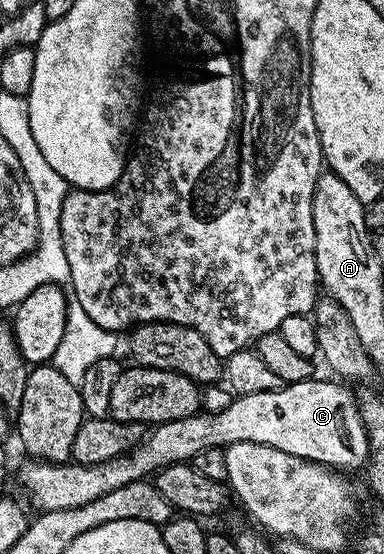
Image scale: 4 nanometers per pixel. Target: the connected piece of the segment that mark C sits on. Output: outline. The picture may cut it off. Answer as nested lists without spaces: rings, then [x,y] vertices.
[[[313,377],[306,381],[298,381],[297,383],[285,383],[278,389],[274,389],[270,393],[250,393],[249,395],[238,395],[233,398],[233,401],[226,409],[221,412],[206,412],[201,410],[190,417],[182,417],[182,421],[166,421],[165,423],[155,424],[145,434],[144,438],[132,448],[127,451],[125,455],[114,457],[110,461],[104,461],[102,465],[82,465],[75,461],[66,463],[42,463],[39,461],[28,461],[28,464],[20,471],[20,483],[24,486],[24,491],[28,494],[27,502],[37,508],[37,512],[43,513],[45,511],[57,511],[58,509],[74,509],[78,505],[86,505],[89,501],[94,501],[97,497],[102,497],[102,493],[110,493],[113,489],[120,489],[122,485],[130,485],[131,483],[139,483],[147,480],[149,477],[155,476],[156,472],[161,471],[164,467],[169,467],[175,463],[187,463],[194,457],[194,453],[202,453],[202,449],[214,449],[215,447],[229,447],[232,443],[257,443],[258,445],[270,445],[274,449],[282,449],[282,453],[290,453],[299,459],[308,459],[311,463],[322,463],[324,466],[331,469],[344,469],[340,467],[360,467],[363,468],[368,461],[368,438],[366,437],[366,429],[362,425],[362,417],[360,416],[360,407],[356,404],[355,394],[350,390],[347,391],[345,384],[340,381],[331,383],[328,379],[319,379]]]

